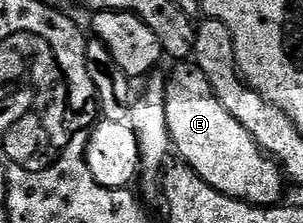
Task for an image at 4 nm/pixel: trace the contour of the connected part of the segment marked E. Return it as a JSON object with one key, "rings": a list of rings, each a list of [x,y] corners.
{"rings":[[[178,63],[173,67],[175,69],[166,77],[166,114],[173,148],[182,156],[179,158],[216,191],[234,197],[237,201],[263,207],[279,204],[283,200],[284,174],[277,161],[258,146],[256,139],[252,139],[252,135],[248,135],[248,131],[244,131],[244,127],[236,123],[228,111],[224,111],[220,99],[214,97],[208,79],[204,79],[204,71],[200,71],[193,63]]]}

